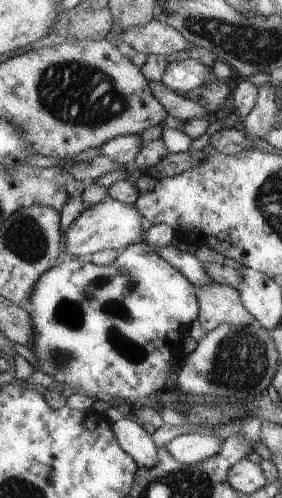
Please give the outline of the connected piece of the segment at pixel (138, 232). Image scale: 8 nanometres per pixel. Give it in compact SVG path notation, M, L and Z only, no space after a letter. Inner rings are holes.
M108 198L81 212L81 215L67 230L62 250L69 257L87 257L105 250L121 252L130 245L141 243L144 240L147 227L146 219L134 205Z

